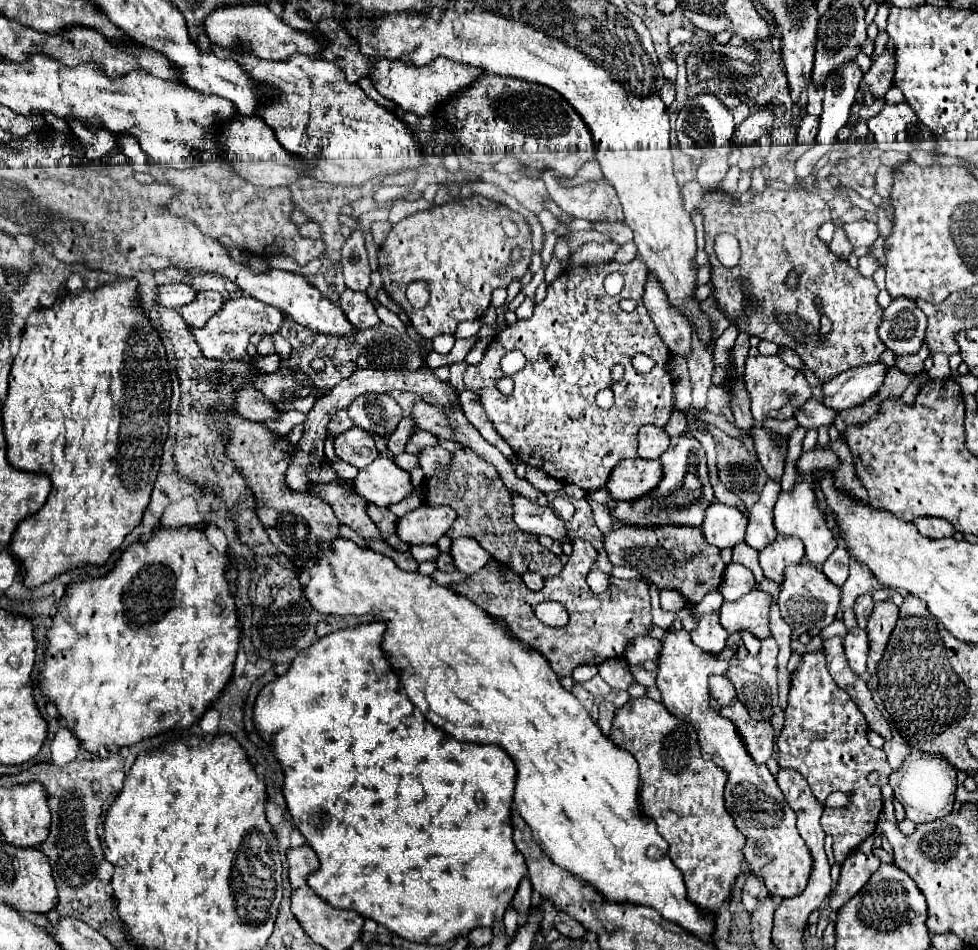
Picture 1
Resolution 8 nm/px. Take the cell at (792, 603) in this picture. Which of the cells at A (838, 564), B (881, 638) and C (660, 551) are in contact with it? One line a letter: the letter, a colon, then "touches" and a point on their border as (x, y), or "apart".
A: touches (828, 578)
B: apart
C: apart

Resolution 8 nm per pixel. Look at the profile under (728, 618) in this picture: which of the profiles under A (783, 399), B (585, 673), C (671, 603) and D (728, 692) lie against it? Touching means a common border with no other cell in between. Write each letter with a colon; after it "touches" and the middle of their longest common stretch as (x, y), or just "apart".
A: apart
B: apart
C: apart
D: apart

